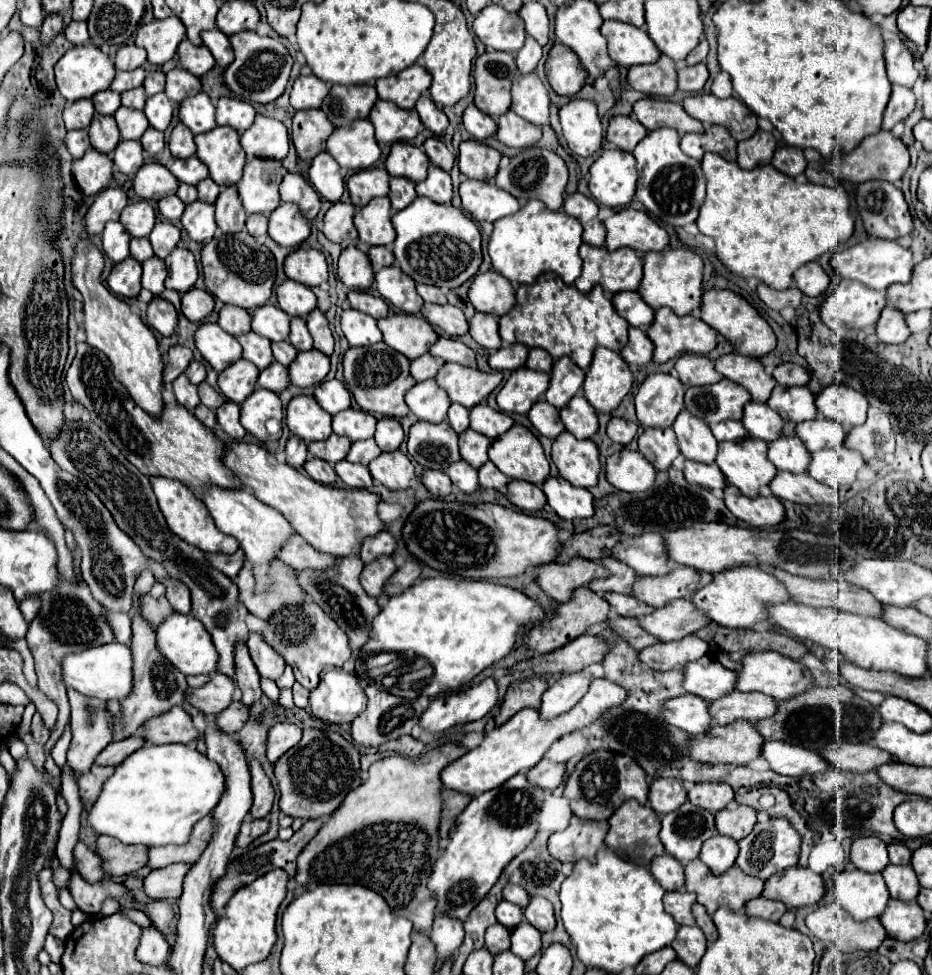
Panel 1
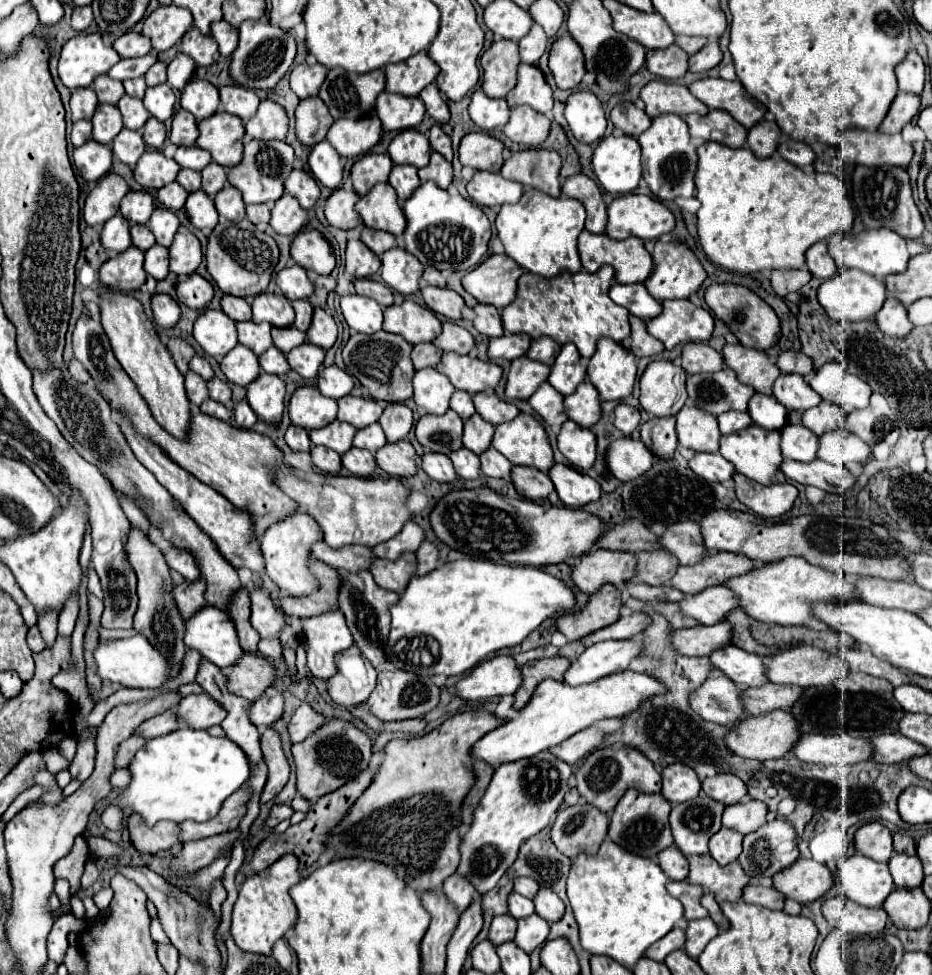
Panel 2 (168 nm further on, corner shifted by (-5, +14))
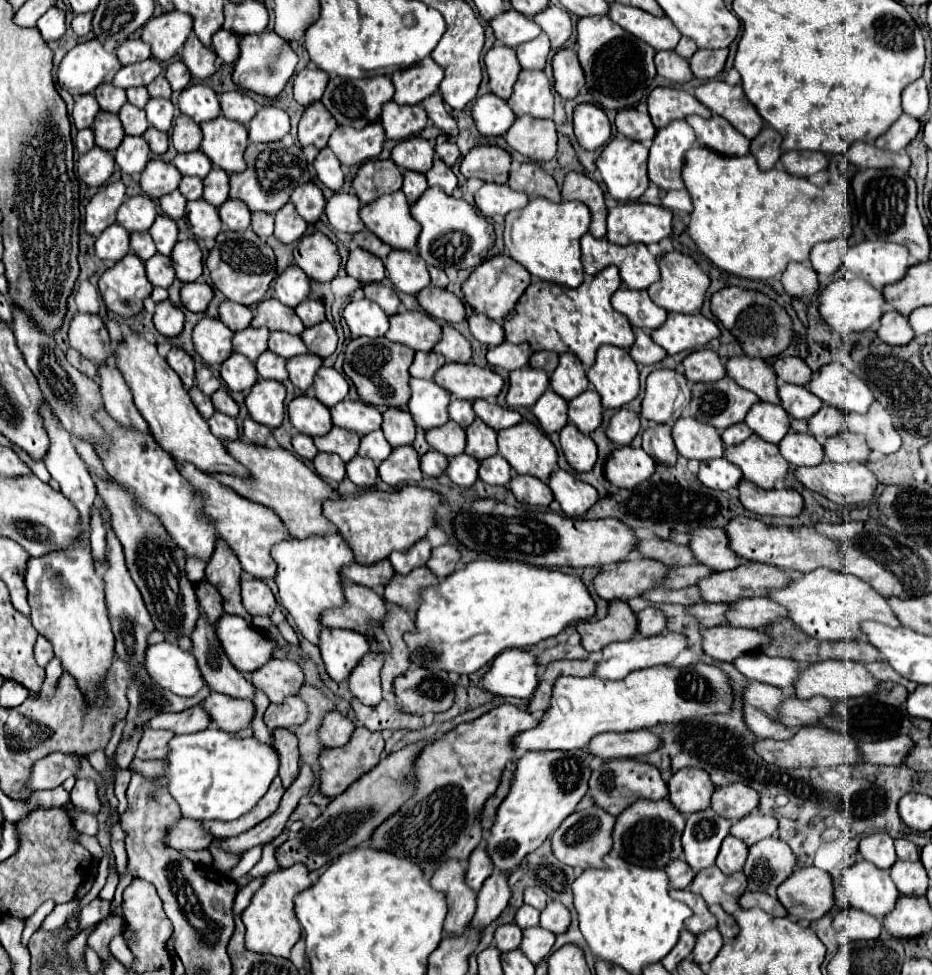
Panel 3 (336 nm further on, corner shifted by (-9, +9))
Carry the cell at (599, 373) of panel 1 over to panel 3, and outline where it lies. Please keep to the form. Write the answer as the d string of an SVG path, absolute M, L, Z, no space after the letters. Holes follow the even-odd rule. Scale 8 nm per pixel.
M601 346L597 362L587 372L601 396L603 408L621 408L639 394L639 368L623 348Z

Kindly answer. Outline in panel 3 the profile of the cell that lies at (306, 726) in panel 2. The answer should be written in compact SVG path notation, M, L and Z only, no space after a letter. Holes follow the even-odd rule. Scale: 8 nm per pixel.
M337 710L333 712L327 712L319 730L317 730L317 736L321 740L323 746L331 748L331 746L343 746L347 740L349 740L349 734L355 730L355 724L341 716Z

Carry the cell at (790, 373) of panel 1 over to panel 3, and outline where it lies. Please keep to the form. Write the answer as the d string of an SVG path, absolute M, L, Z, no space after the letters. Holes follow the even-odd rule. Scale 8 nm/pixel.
M789 356L789 358L779 358L775 364L775 374L779 378L781 384L789 382L789 384L799 384L799 386L807 386L809 380L811 380L811 370L809 366L801 360L801 358L795 358L795 356Z

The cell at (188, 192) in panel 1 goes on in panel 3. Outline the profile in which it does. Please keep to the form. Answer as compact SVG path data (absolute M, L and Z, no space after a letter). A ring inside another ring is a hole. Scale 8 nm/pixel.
M183 176L181 184L179 184L179 192L187 200L199 200L203 196L203 180L195 178L195 176Z

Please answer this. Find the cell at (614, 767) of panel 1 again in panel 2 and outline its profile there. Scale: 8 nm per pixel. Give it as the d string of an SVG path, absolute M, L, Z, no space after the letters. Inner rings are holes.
M603 747L603 749L593 751L591 755L585 757L575 777L577 777L577 789L581 797L585 797L587 803L595 805L603 813L613 811L617 801L631 787L641 793L659 793L661 791L661 775L655 771L653 763L633 747Z

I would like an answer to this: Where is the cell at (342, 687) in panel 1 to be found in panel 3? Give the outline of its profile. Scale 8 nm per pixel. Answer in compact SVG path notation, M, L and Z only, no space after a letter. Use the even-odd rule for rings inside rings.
M365 654L361 662L351 670L349 692L365 706L377 706L383 700L379 670L381 654Z

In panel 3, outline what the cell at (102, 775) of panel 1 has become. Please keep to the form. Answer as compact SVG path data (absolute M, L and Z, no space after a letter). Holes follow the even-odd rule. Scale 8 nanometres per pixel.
M147 728L143 732L143 738L139 742L135 758L139 758L139 760L161 760L161 758L165 758L165 750L169 750L167 742L171 738L173 738L173 734L169 734L169 730Z

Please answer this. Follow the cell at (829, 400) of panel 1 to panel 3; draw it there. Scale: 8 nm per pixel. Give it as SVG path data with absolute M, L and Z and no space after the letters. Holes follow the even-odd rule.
M827 364L819 370L819 376L815 374L809 382L809 390L823 400L827 406L835 406L843 412L857 412L865 414L871 406L873 392L851 374L841 364Z

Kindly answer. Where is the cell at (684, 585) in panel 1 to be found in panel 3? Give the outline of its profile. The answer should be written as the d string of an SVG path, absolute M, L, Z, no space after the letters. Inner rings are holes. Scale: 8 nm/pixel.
M745 560L727 572L713 572L697 582L705 602L735 602L745 596L765 596L765 590L785 586L789 576L775 566Z

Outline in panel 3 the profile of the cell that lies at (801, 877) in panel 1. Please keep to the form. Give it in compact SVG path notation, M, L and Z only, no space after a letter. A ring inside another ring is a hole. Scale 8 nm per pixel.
M815 866L795 870L777 888L777 896L789 914L805 920L821 918L835 904L831 876Z

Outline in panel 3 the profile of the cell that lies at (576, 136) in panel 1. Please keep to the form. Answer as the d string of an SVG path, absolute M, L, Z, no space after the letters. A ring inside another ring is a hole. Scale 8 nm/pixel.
M577 104L573 112L577 142L585 150L597 150L611 138L611 124L597 104Z

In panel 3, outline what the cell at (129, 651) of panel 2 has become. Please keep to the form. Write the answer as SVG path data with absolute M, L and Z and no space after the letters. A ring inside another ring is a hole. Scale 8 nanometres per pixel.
M171 642L147 646L143 670L157 686L177 696L193 696L201 686L205 686L193 654L183 652L177 644Z

